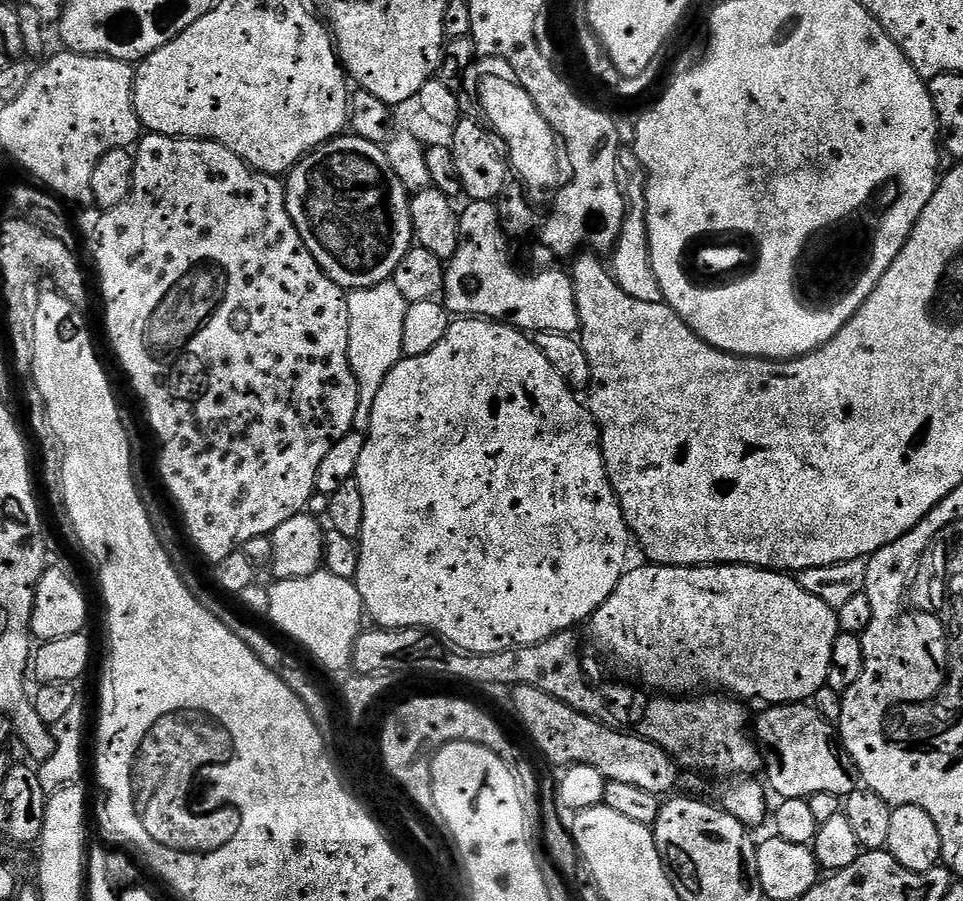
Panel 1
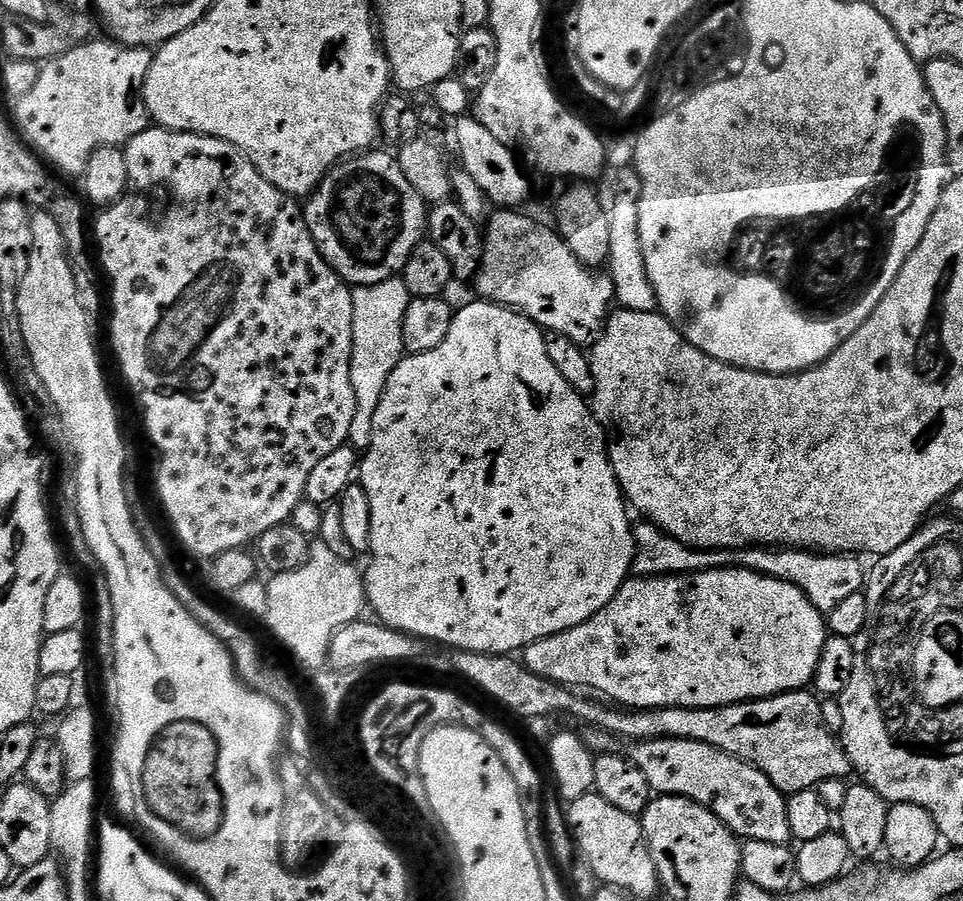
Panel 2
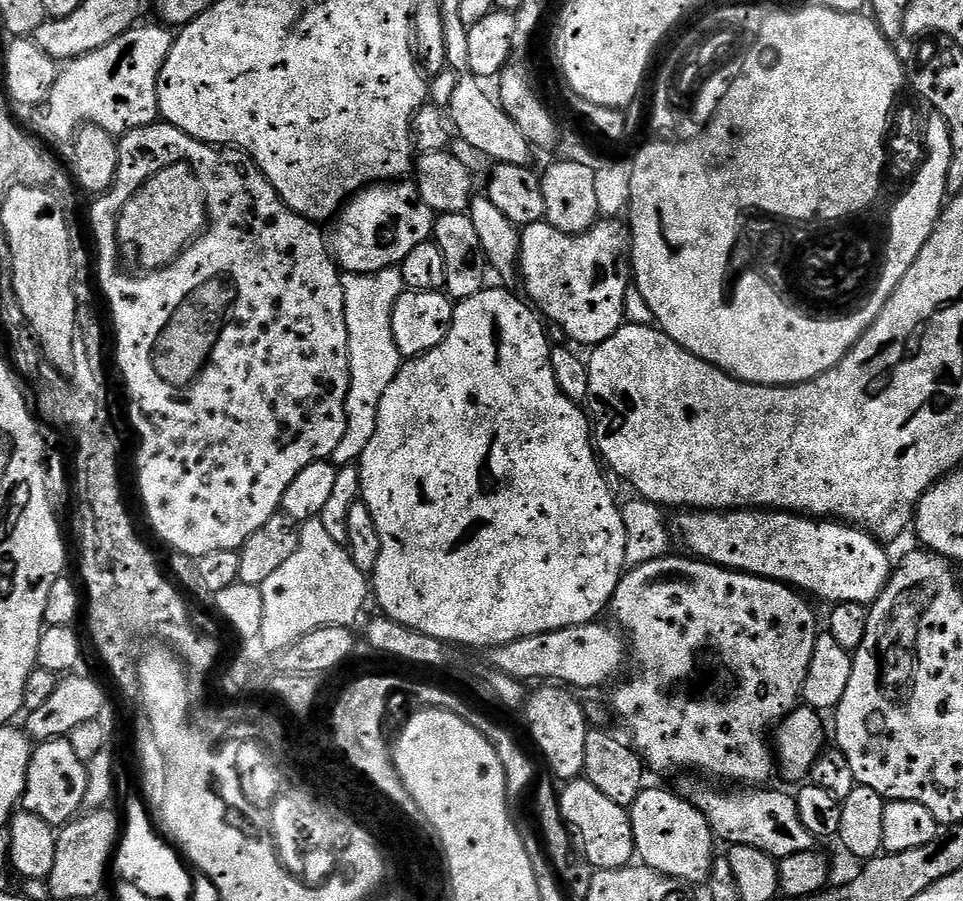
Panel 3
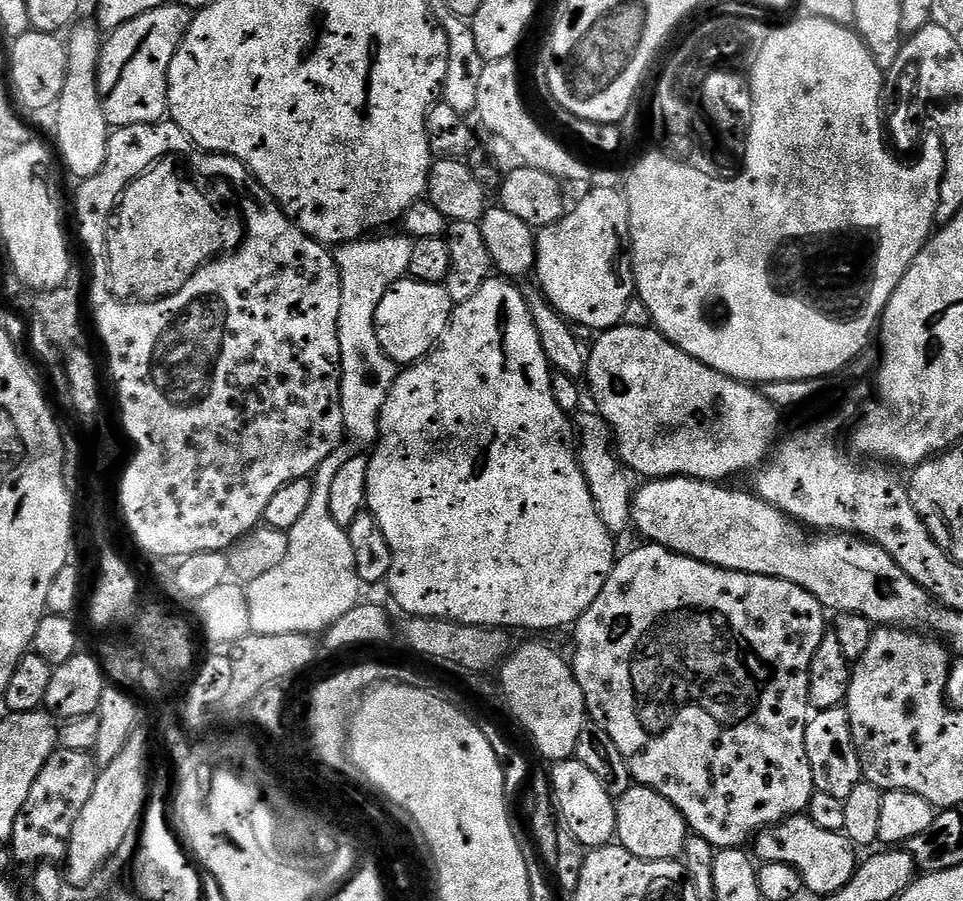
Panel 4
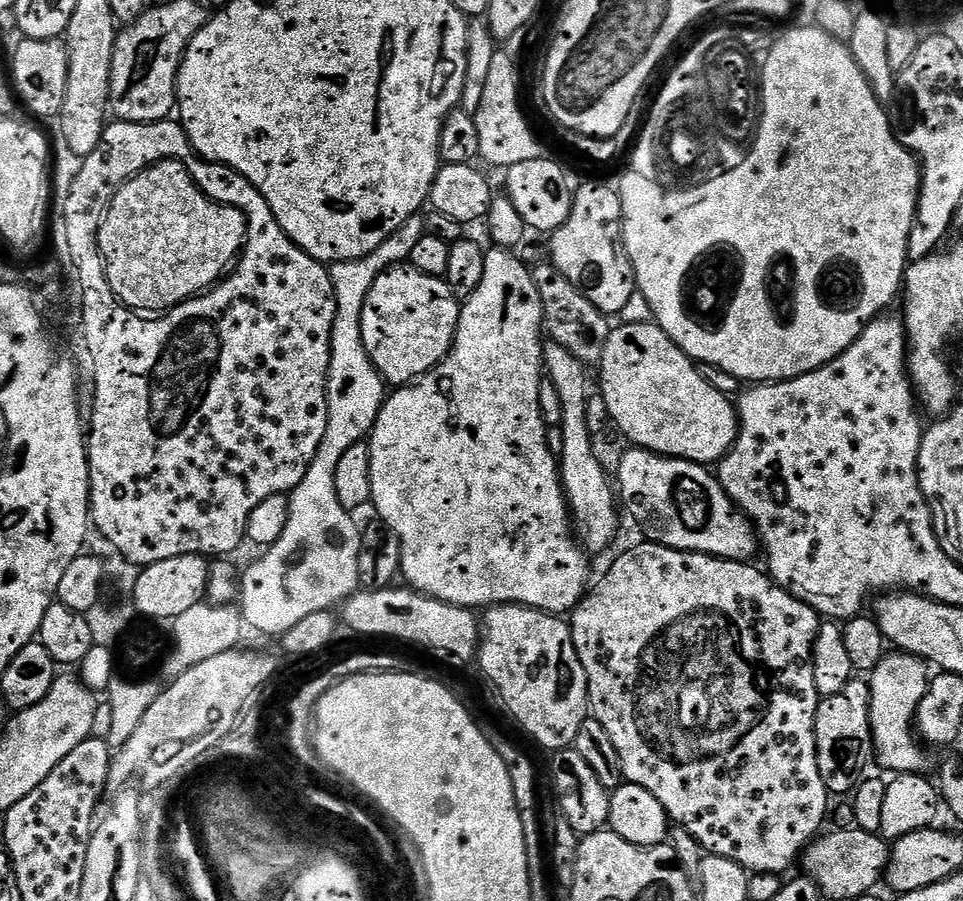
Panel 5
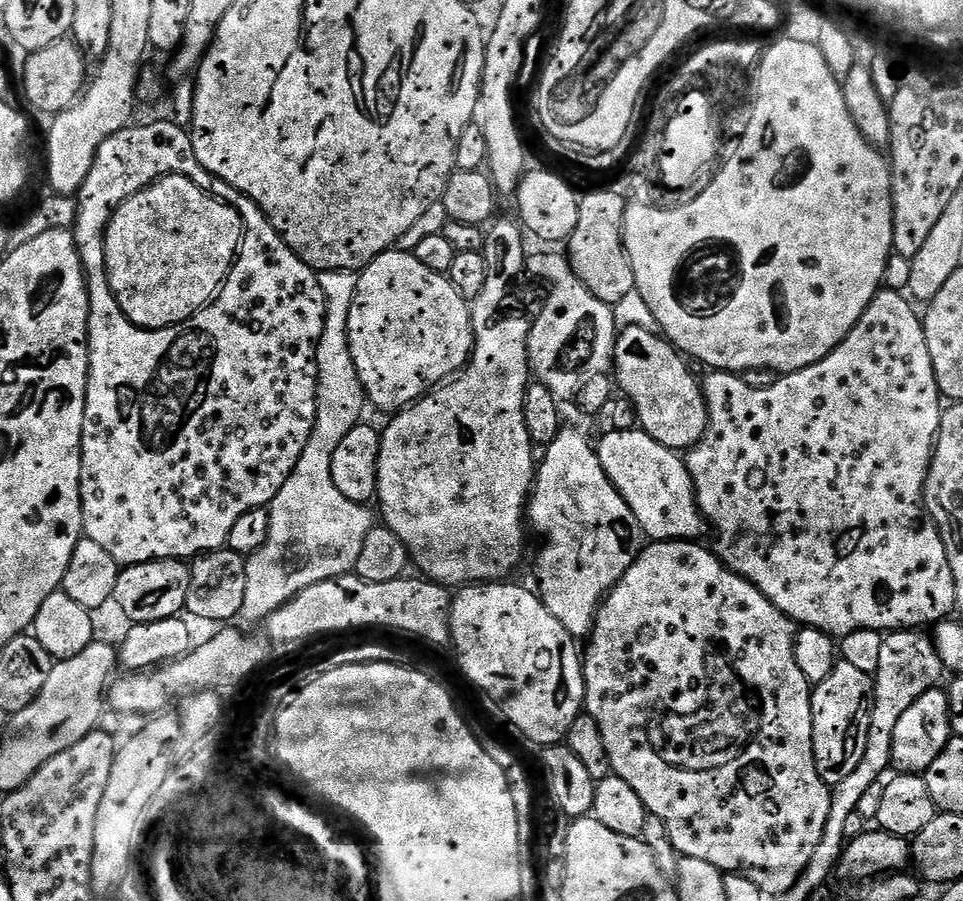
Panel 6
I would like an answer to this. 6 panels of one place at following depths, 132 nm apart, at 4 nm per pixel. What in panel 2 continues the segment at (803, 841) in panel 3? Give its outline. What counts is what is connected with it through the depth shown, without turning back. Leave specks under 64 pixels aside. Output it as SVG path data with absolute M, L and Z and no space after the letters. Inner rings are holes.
M638 740L627 749L629 760L638 766L650 782L653 793L661 796L685 796L710 810L737 838L788 844L792 840L788 801L762 770L745 760L734 758L706 742L675 740Z

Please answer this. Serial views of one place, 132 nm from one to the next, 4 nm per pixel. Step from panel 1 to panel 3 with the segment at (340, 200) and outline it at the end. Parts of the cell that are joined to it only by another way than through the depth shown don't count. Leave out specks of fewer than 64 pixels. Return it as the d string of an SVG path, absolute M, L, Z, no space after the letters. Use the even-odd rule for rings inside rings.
M385 182L383 184L369 184L367 188L357 192L349 199L348 203L340 209L331 225L330 232L330 252L337 265L345 273L354 272L381 272L387 268L399 266L422 242L432 239L432 225L434 223L434 213L426 202L422 202L422 194L412 182Z

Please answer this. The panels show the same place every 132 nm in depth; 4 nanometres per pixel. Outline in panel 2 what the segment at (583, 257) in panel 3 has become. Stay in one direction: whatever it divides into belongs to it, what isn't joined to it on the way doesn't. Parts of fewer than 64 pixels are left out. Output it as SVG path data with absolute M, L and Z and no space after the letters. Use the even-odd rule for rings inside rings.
M496 210L487 217L486 227L483 229L482 237L484 239L484 256L480 260L480 269L476 271L474 277L474 285L476 284L475 295L481 300L487 300L489 304L501 304L504 308L512 308L516 312L521 312L528 320L533 320L539 328L544 329L545 333L557 332L566 338L570 338L575 344L581 346L595 345L600 335L604 332L604 326L608 323L610 313L614 308L614 286L612 280L603 271L588 268L582 262L578 262L578 258L574 258L574 254L570 254L570 246L566 246L566 242L551 227L548 228L544 224L539 224L536 220L531 220L528 216L523 216L520 210Z

